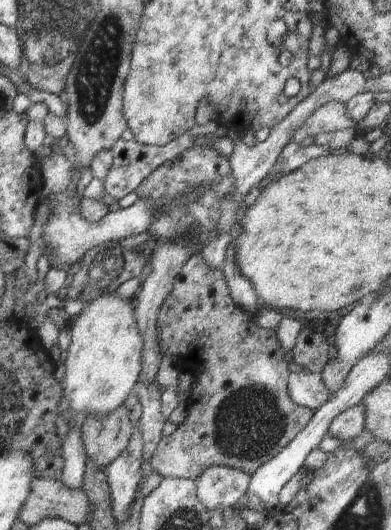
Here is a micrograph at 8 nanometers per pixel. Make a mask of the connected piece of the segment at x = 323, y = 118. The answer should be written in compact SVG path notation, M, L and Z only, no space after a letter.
M332 101L322 105L319 109L309 112L308 118L293 136L292 141L300 144L307 136L315 138L316 135L330 131L343 131L346 129L359 130L360 124L348 119L345 103Z

